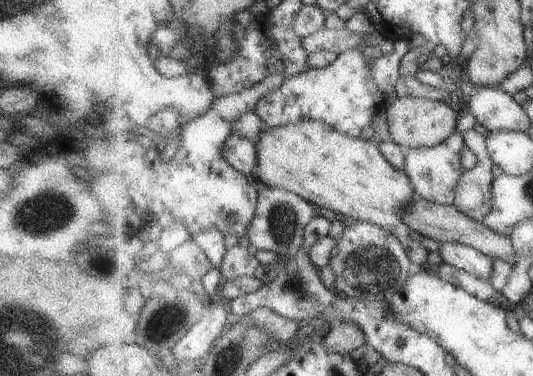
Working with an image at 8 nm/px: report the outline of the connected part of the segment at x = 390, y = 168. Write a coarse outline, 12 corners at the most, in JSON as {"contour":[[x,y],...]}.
{"contour":[[319,120],[267,128],[253,178],[387,228],[414,269],[411,178]]}

